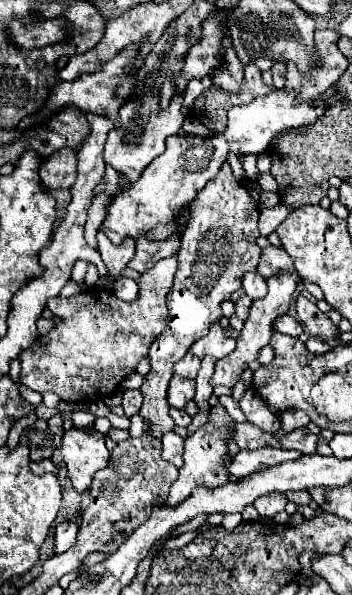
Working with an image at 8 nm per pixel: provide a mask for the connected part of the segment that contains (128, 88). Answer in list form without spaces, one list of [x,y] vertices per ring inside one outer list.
[[[128,46],[120,52],[120,56],[116,56],[114,60],[104,62],[104,66],[100,68],[100,72],[94,74],[82,74],[80,78],[76,78],[74,82],[60,82],[56,86],[56,90],[52,90],[52,98],[48,98],[44,114],[52,114],[58,108],[64,108],[68,104],[74,104],[76,108],[80,108],[82,112],[92,112],[92,114],[102,114],[114,120],[114,124],[118,122],[118,106],[122,106],[122,102],[132,94],[132,82],[134,82],[134,70],[130,74],[124,76],[124,66],[138,54],[138,46]]]

